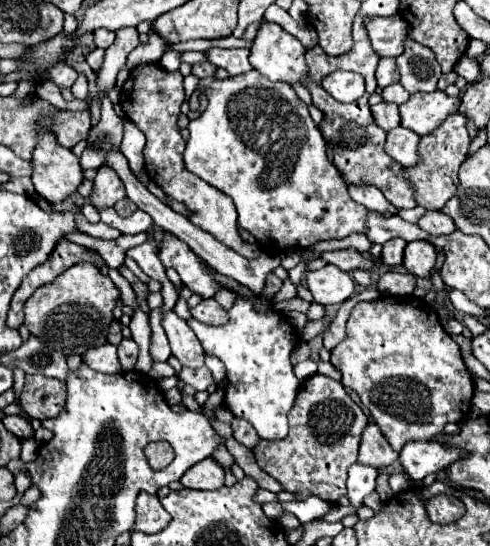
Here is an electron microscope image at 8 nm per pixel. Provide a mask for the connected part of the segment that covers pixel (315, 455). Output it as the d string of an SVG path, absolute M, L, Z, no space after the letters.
M314 374L300 384L296 402L288 414L290 432L284 440L262 440L254 446L258 466L282 484L282 490L292 492L294 500L318 496L330 504L346 494L348 466L358 460L358 444L362 430L368 424L362 408L348 396L342 382L324 374Z

